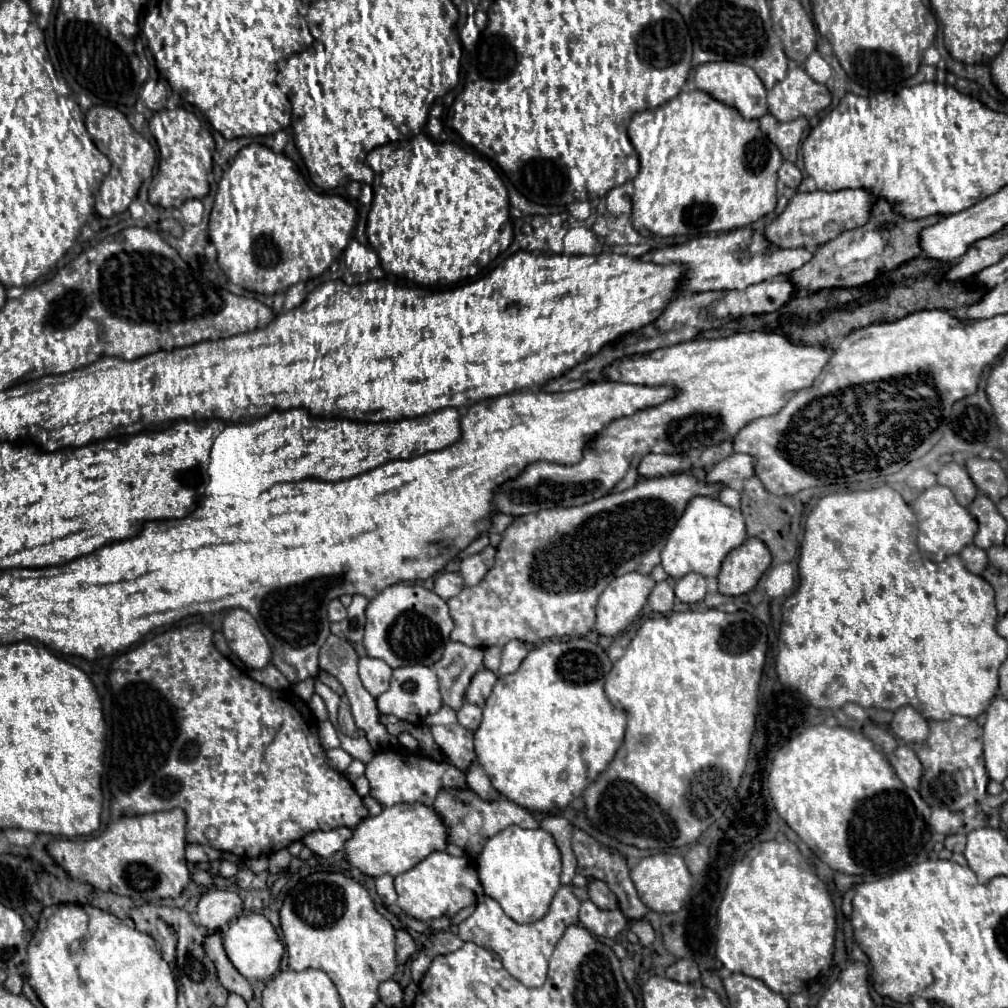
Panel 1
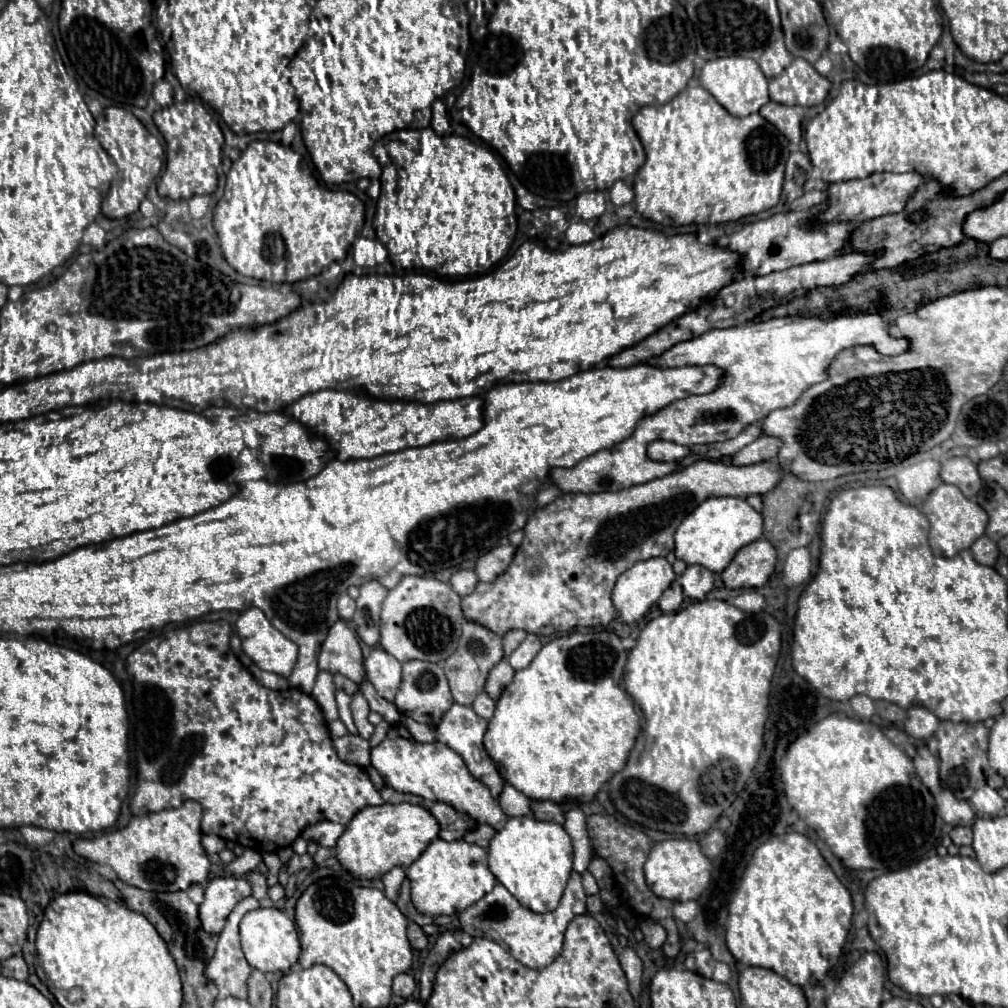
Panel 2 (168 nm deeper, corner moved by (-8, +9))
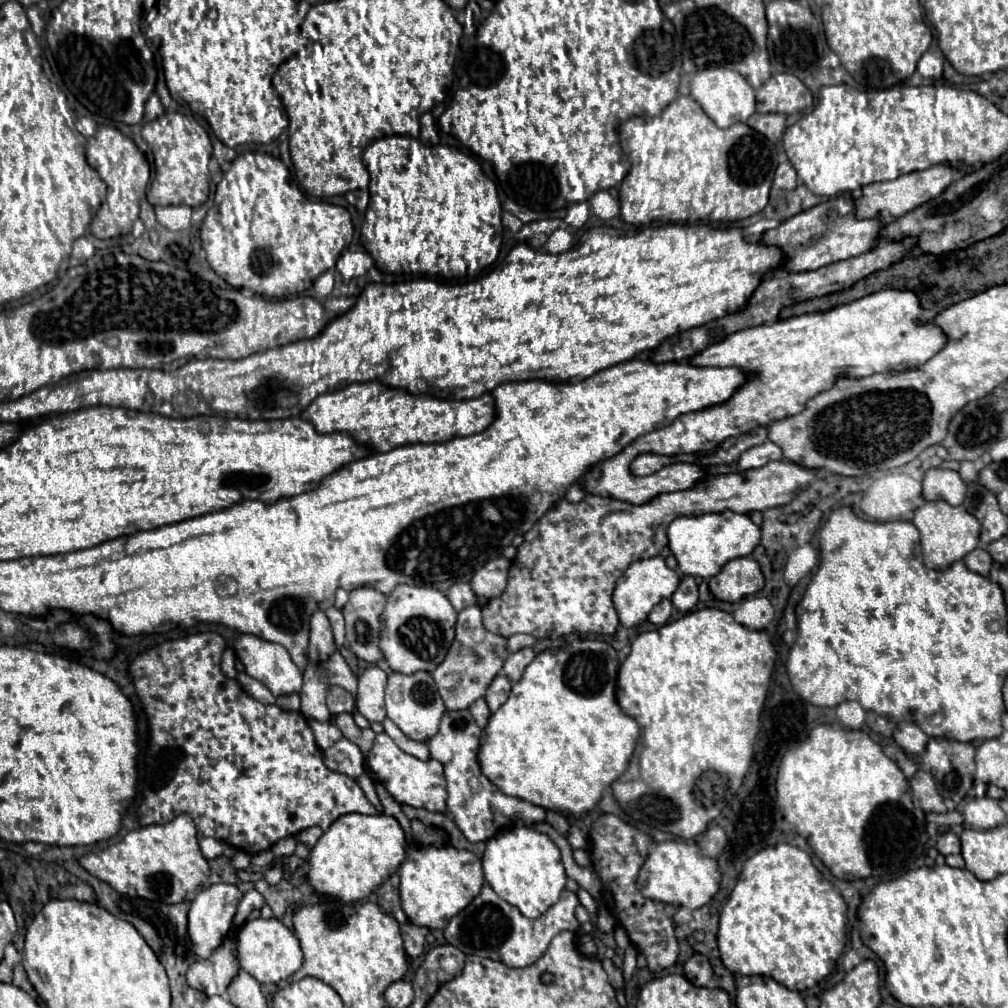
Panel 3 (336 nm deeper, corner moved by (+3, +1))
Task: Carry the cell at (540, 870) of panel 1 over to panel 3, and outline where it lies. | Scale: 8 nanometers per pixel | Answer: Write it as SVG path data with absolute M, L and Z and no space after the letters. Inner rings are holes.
M521 824L505 828L491 840L487 840L481 862L485 880L495 890L495 894L511 906L519 908L519 912L527 918L539 918L541 914L545 914L547 908L559 900L559 894L565 888L567 876L563 870L559 848L547 834Z

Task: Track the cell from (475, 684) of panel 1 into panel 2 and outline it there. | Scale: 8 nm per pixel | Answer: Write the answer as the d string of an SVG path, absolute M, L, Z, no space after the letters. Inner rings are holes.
M506 660L498 662L490 670L488 680L486 680L486 692L490 694L490 698L492 700L498 700L500 694L502 694L502 690L512 682L512 678L514 678L514 668Z

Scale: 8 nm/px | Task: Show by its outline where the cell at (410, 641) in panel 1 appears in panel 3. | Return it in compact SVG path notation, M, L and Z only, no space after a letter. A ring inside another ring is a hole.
M399 584L389 596L381 614L383 632L379 648L391 670L401 674L413 674L419 670L433 672L445 658L455 636L455 608L447 596L427 586Z

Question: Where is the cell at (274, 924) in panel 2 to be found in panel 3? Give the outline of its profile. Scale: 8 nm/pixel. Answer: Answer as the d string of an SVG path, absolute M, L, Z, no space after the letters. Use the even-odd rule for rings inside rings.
M255 918L247 920L237 930L237 960L241 968L249 972L257 982L277 984L279 980L287 980L293 972L301 968L303 952L299 948L299 940L295 938L295 934L277 918Z

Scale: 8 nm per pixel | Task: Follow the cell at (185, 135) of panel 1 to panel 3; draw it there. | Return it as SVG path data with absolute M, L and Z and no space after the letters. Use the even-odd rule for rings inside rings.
M165 112L163 116L149 120L141 130L143 140L149 144L155 158L155 180L147 192L147 200L153 206L199 206L209 196L209 158L211 158L211 140L201 124L193 116L181 112Z

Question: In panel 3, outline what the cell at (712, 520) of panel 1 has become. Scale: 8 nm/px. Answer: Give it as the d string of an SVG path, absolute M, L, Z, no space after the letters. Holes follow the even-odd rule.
M711 512L689 518L675 518L667 528L669 550L677 558L679 570L687 576L711 578L733 558L749 556L759 544L761 530L749 516L737 512Z

